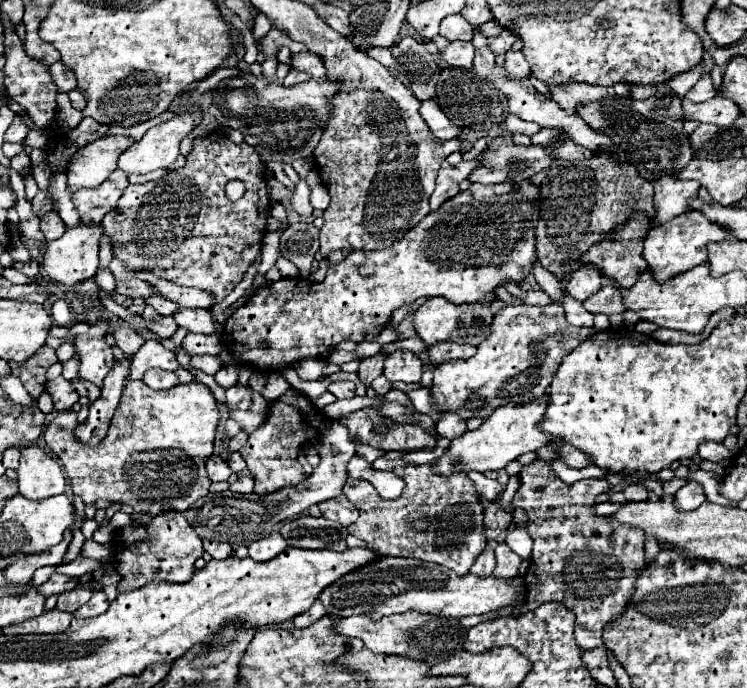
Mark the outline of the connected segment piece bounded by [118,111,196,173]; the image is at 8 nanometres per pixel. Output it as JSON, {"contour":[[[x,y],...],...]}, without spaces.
{"contour":[[[192,113],[176,115],[174,119],[160,123],[146,131],[146,135],[130,145],[118,159],[118,169],[126,173],[150,173],[154,169],[170,167],[178,153],[180,141],[194,129],[196,121]]]}

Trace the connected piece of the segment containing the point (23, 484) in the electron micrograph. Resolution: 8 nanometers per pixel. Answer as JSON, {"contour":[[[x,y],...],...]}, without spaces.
{"contour":[[[38,445],[22,449],[18,467],[18,489],[26,499],[48,499],[66,491],[66,479],[60,465]]]}

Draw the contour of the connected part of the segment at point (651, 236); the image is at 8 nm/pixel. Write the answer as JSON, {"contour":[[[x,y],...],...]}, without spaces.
{"contour":[[[686,211],[684,215],[678,215],[668,223],[662,223],[658,227],[654,225],[644,239],[642,255],[648,261],[648,271],[652,271],[654,279],[658,283],[664,283],[666,279],[672,279],[704,263],[704,245],[710,241],[720,241],[724,237],[728,237],[728,231],[724,231],[724,227],[716,227],[716,223],[708,223],[708,219],[700,215],[700,211]]]}

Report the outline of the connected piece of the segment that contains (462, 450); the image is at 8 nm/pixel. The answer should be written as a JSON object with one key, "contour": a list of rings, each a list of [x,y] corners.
{"contour":[[[548,395],[542,399],[534,399],[532,403],[524,405],[504,405],[498,407],[476,431],[466,431],[462,437],[452,441],[452,447],[432,465],[432,469],[440,475],[452,475],[456,471],[498,471],[506,467],[510,461],[518,459],[520,455],[528,451],[538,451],[540,447],[554,443],[554,445],[564,445],[564,439],[558,435],[550,435],[538,429],[538,423],[544,419],[548,407]]]}

